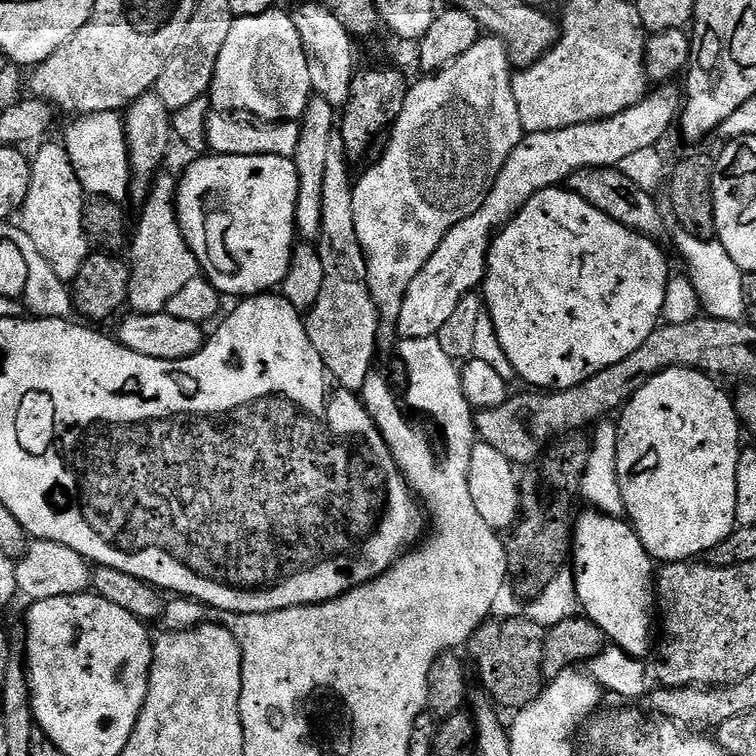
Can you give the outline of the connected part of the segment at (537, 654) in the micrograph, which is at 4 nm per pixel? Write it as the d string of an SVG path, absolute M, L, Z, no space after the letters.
M492 618L469 638L466 645L467 659L472 659L471 667L474 669L474 676L480 679L479 687L492 697L493 701L501 709L519 710L530 702L540 697L540 693L546 687L544 674L544 638L546 632L540 625L527 618Z

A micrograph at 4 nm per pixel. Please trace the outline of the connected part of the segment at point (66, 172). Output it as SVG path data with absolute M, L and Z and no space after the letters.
M41 143L40 153L36 157L33 155L30 160L32 177L22 209L22 230L27 234L28 242L35 245L54 273L58 274L58 278L71 282L78 270L82 270L82 262L86 262L90 255L90 245L82 230L82 210L86 193L78 182L78 174L74 174L70 154L64 149L63 143L48 143Z

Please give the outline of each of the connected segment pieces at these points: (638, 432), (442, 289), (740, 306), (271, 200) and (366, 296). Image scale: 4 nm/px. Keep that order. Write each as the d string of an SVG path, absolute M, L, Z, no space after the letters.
M671 368L646 382L642 390L630 398L619 413L618 431L620 441L618 442L618 486L622 486L622 502L626 519L632 529L638 534L642 546L648 551L649 556L656 562L667 562L678 564L681 562L692 562L703 557L711 548L718 546L737 527L736 515L734 514L734 498L736 497L736 479L738 478L738 458L742 451L740 444L740 432L742 433L742 421L736 415L736 405L731 395L727 396L719 388L713 377L696 371L694 368Z
M672 82L661 83L657 88L660 88L657 92L656 89L649 91L644 99L638 101L634 106L630 106L630 110L622 110L622 114L614 114L614 118L606 118L578 126L566 126L562 130L529 132L523 136L518 142L518 146L514 146L510 158L506 158L490 194L486 194L486 202L482 202L480 209L474 214L470 214L470 218L458 222L458 226L454 226L448 231L442 246L438 246L438 250L434 250L434 254L430 254L430 262L426 262L426 266L422 266L422 270L418 270L418 278L414 278L414 282L410 282L404 295L402 310L399 311L395 322L397 337L400 340L413 340L414 338L435 337L440 333L442 326L446 326L450 314L454 314L454 310L458 310L460 299L473 295L483 285L484 271L488 265L488 251L492 245L493 235L511 222L522 210L522 206L526 206L526 202L530 202L530 198L534 198L534 194L547 188L563 185L570 178L570 174L574 174L578 170L615 168L629 154L634 154L637 150L650 150L657 147L661 143L659 140L671 128L674 128L682 111L681 89L679 92Z
M679 227L675 229L674 234L676 235L676 248L680 251L685 266L688 267L685 268L686 274L692 280L694 290L698 290L701 309L716 320L743 321L746 316L744 307L745 273L741 272L740 267L734 262L734 258L730 258L730 254L726 254L726 246L722 246L719 239L703 240L702 238L694 238L694 234L686 234L686 230Z
M204 154L193 160L196 161L185 170L184 177L181 175L178 180L176 213L182 234L200 263L201 273L225 297L247 298L279 289L292 261L292 249L298 243L298 170L295 159L287 156Z
M339 131L330 134L330 146L326 158L326 179L322 185L322 239L318 244L318 251L322 258L322 270L326 270L326 278L322 278L322 294L318 294L318 302L306 313L308 325L308 337L318 350L318 358L322 358L324 371L333 381L336 380L341 389L346 392L363 393L366 378L374 371L372 359L378 353L378 341L380 339L381 318L380 311L376 309L374 298L370 294L368 285L368 263L364 257L362 246L358 242L358 230L354 226L354 202L352 190L353 177L348 177L350 161L344 155L344 143Z

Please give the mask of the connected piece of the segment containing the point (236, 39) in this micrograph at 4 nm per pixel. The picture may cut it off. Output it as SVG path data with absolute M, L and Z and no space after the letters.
M273 10L233 19L212 79L210 104L213 109L249 112L263 120L299 121L313 96L306 53L287 11Z

